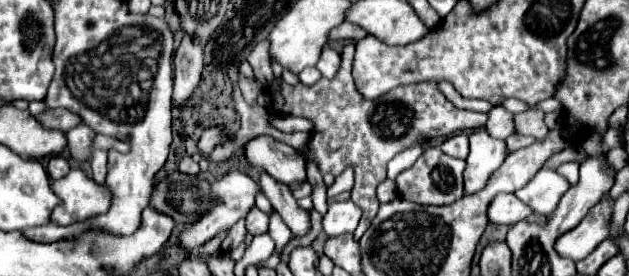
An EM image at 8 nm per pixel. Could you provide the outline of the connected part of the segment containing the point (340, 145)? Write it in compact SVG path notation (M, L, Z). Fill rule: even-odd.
M354 42L344 46L342 64L338 74L332 80L318 80L314 86L288 86L282 84L282 96L286 100L282 114L286 116L304 116L314 120L314 132L304 152L316 158L322 174L332 172L340 174L346 166L354 166L354 188L352 202L362 210L360 224L354 232L358 242L362 234L372 224L372 218L378 212L376 186L386 180L386 164L404 148L408 148L418 138L438 138L462 130L480 130L486 126L488 114L460 110L456 108L440 90L438 82L420 82L398 86L378 100L364 98L352 80L352 60L354 60Z

